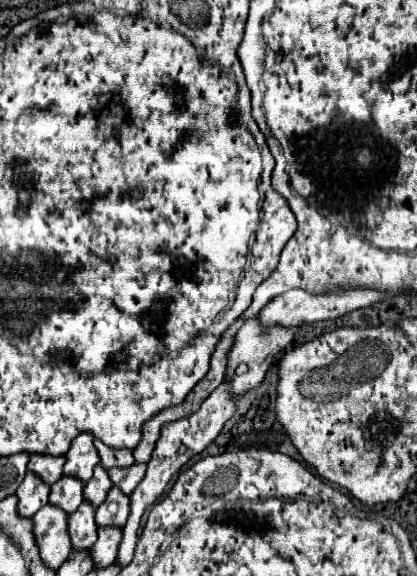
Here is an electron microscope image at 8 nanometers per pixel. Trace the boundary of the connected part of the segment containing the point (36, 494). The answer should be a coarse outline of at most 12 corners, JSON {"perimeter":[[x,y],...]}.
{"perimeter":[[25,475],[17,489],[19,513],[33,517],[49,501],[49,487]]}

